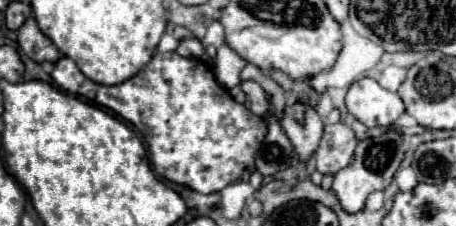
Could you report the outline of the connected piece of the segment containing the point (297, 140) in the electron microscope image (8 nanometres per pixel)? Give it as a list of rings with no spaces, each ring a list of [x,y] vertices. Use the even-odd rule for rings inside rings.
[[[302,103],[288,105],[282,119],[282,129],[292,141],[298,161],[308,163],[318,149],[324,129],[324,121],[314,111],[314,107],[306,107]]]

